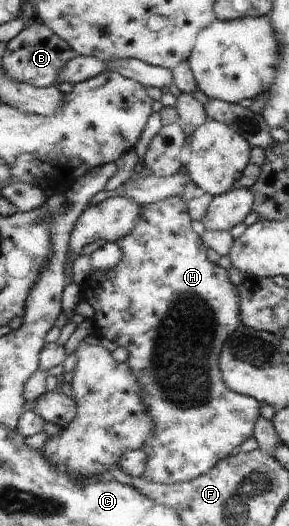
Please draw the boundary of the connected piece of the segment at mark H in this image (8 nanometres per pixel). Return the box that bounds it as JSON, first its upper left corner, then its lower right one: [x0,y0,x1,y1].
[81,196,262,484]

